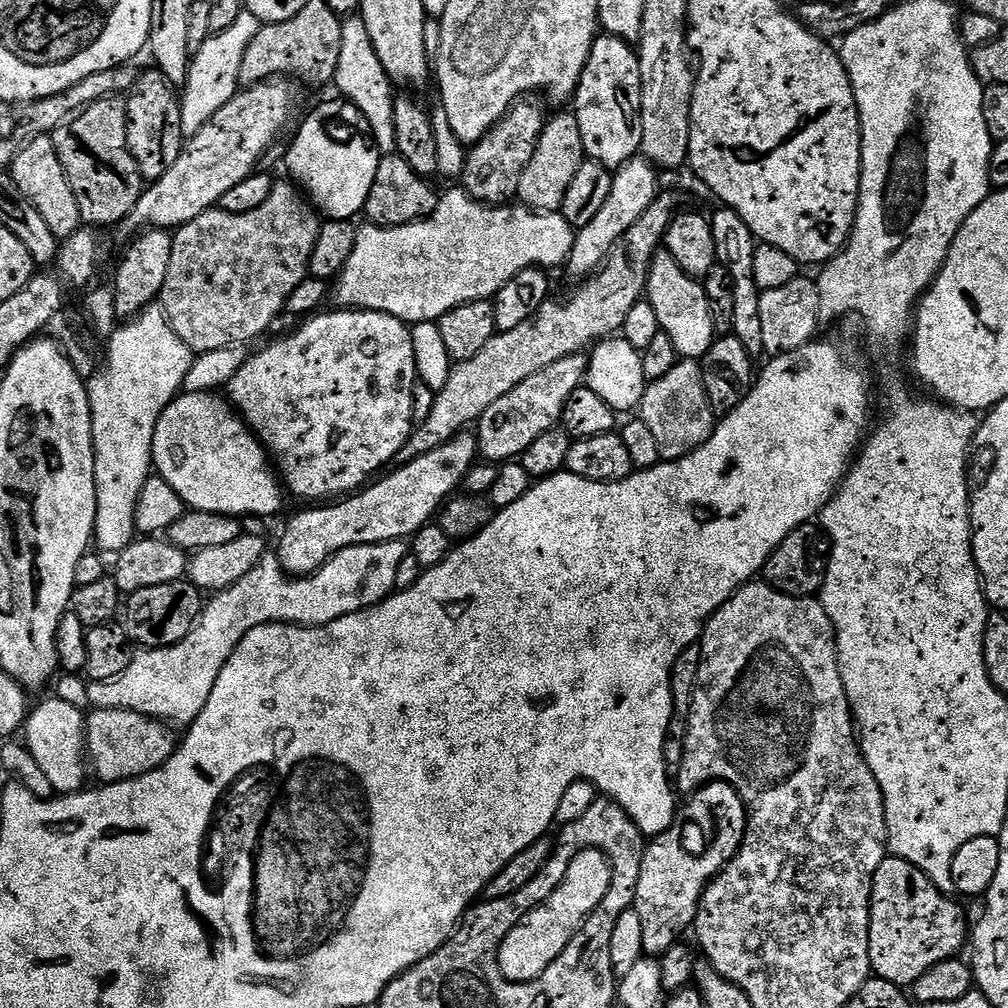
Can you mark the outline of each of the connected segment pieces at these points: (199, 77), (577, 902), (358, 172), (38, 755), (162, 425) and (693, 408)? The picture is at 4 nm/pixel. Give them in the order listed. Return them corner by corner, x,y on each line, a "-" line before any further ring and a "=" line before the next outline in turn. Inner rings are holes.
243,11
228,29
221,32
213,32
202,42
202,46
191,53
188,65
188,77
179,93
180,113
182,114
182,134
185,138
198,134
202,126
236,97
241,87
240,71
242,70
242,58
246,58
246,46
254,42
254,34
262,26
257,16
250,11
=
587,848
577,854
574,862
570,862
566,878
562,878
558,890
554,890
550,898
542,900
537,908
530,910
530,914
526,914
514,930
504,933
496,959
504,978
513,980
515,984
528,984
538,979
558,959
562,950
566,950
591,912
600,907
602,898
606,898
606,890
610,890
611,881
612,867
604,853
596,848
=
308,116
296,132
284,164
293,181
302,189
313,208
328,220
352,220
363,213
374,174
378,174
381,153
367,135
353,140
335,140
316,116
=
44,700
29,711
22,725
22,740
28,753
50,778
53,793
67,794
85,787
86,749
84,746
84,722
86,716
68,700
=
184,392
177,396
175,400
168,403
166,410
158,418
158,426
154,430
152,462
158,475
166,482
170,482
170,486
174,486
178,498
182,498
189,509
197,512
209,512
210,514
245,518
244,516
272,516
280,508
282,484
278,479
277,473
270,467
270,457
264,445
256,439
256,433
245,425
243,419
241,419
231,403
223,395
217,394
216,392
=
681,359
666,378
651,381
638,405
638,416
650,426
658,441
661,461
680,460
695,448
701,448
711,438
714,427
714,413
706,398
703,367
697,361

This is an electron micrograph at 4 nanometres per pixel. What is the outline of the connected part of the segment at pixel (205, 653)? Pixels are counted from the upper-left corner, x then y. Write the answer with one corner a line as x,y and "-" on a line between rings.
391,540
385,544
359,544
330,557
312,575
299,578
293,578
284,571
279,555
264,555
244,578
234,582
229,588
217,591
211,597
213,600
203,605
195,626
190,630
190,634
186,634
186,638
182,638
182,642
178,642
172,648
133,651
130,666
126,666
121,676
91,681
87,685
89,705
92,708
129,708
132,712
150,716
154,720
191,726
198,718
198,714
202,714
206,702
210,702
210,690
214,690
214,682
218,682
222,666
226,666
230,654
234,654
238,642
242,642
242,638
246,638
250,630
263,624
300,624
304,628
317,628
346,614
361,612
371,604
379,604
387,596
392,595
396,587
398,566
405,555
404,540

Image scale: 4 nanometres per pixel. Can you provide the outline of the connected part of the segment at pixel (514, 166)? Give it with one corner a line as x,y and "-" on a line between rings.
524,98
513,104
508,113
469,149
460,182
472,200
485,206
500,206
516,196
522,171
533,157
546,123
546,112
532,100
535,99

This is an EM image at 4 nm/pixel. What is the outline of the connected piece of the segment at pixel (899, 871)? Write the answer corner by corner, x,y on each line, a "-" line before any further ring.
889,855
880,863
872,879
872,909
870,910
870,962
872,972
877,977
891,984
911,986
930,966
938,962
953,959
960,947
965,947
970,936
970,924
964,921
964,912
945,893
936,889
934,882
922,870
910,862

